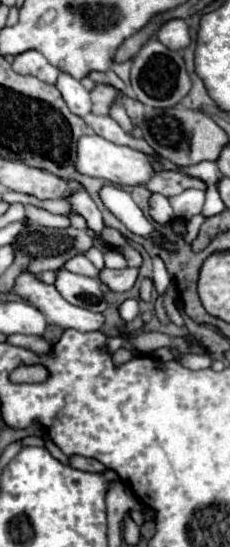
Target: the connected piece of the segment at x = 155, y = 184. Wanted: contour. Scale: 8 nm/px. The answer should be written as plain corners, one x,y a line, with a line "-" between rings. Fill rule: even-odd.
162,170
162,174
154,174
154,178
146,184
146,188
150,192
158,192
166,198
172,198
172,196
178,196
180,192
184,192
186,188
202,188
204,190
204,182
198,178
180,174
180,172

